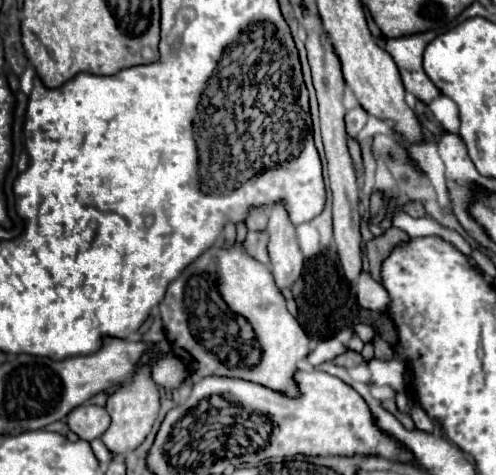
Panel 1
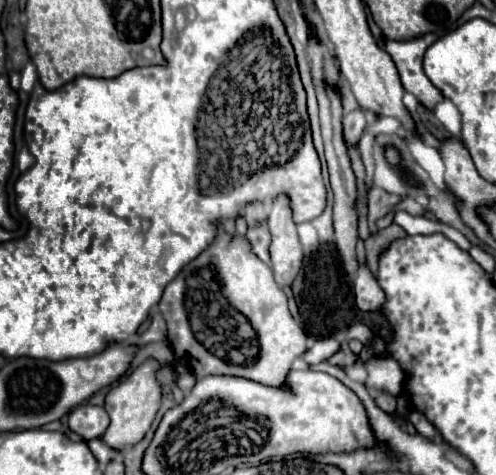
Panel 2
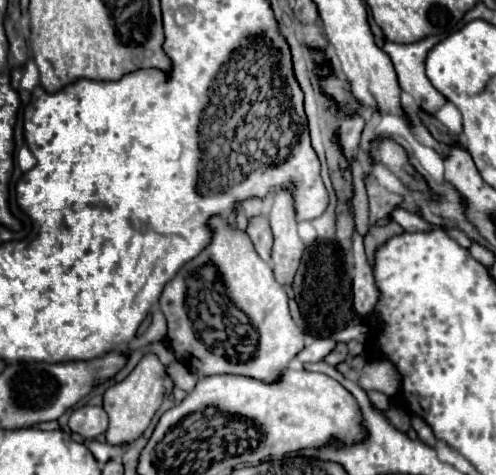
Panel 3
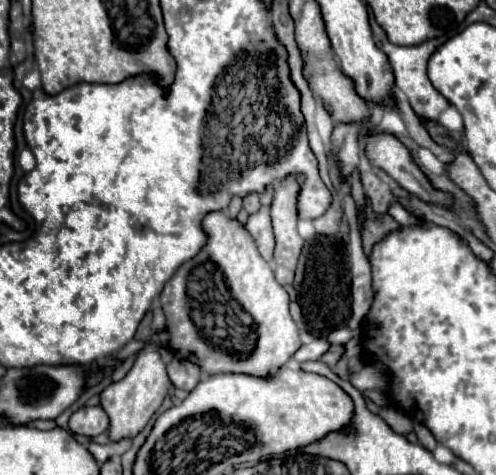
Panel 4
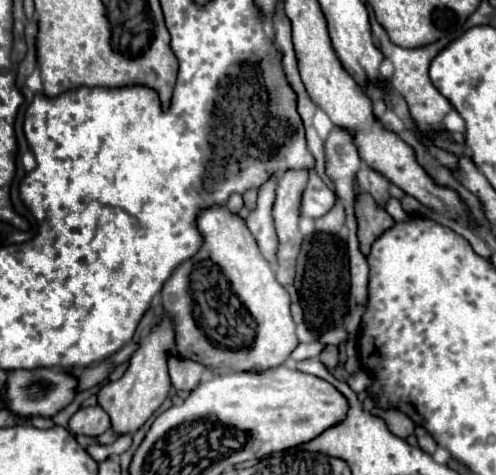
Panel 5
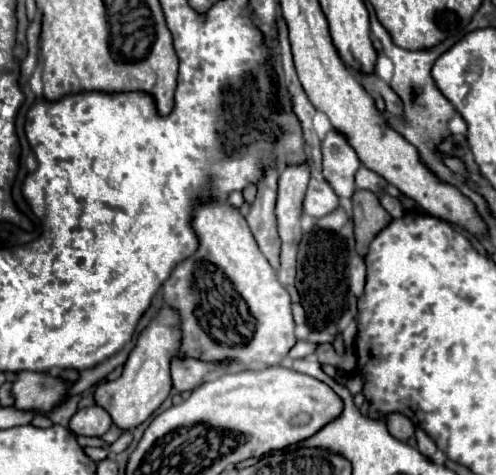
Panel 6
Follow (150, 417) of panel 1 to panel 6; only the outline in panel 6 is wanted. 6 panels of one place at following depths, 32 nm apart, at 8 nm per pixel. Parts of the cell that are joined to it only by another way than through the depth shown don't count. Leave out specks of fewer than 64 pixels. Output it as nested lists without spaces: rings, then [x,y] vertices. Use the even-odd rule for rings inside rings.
[[[162,308],[150,326],[138,336],[136,348],[130,352],[124,372],[114,382],[104,382],[96,388],[96,404],[102,406],[112,422],[120,430],[134,430],[144,420],[152,416],[152,412],[168,398],[172,390],[170,380],[170,358],[178,354],[180,348],[180,318],[172,308]]]

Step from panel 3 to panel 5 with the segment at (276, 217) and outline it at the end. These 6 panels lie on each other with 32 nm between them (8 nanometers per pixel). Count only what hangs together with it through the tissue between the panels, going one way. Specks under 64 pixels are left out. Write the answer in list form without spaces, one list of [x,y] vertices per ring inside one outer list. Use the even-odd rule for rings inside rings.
[[[288,170],[278,178],[278,186],[276,186],[276,202],[272,208],[272,216],[274,216],[274,226],[276,226],[276,234],[278,234],[278,266],[276,266],[276,278],[282,286],[288,286],[294,282],[294,268],[296,268],[296,258],[300,252],[300,244],[302,244],[302,234],[298,230],[298,218],[300,218],[300,196],[302,190],[306,186],[308,174],[304,170]]]

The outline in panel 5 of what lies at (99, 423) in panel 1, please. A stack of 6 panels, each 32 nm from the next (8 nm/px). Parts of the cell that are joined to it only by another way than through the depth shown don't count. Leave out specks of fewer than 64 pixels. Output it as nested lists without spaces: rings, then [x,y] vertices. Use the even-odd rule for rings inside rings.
[[[100,406],[80,408],[70,418],[70,432],[72,434],[86,434],[86,436],[100,436],[110,428],[110,418]]]

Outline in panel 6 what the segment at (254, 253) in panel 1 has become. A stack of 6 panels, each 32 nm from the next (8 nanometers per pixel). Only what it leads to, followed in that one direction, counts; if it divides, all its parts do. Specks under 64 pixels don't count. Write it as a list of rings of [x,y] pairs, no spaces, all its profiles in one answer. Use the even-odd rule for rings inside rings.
[[[270,168],[264,172],[264,178],[258,184],[256,200],[246,216],[246,222],[258,242],[260,252],[278,270],[278,252],[280,252],[280,236],[276,232],[276,218],[274,218],[274,204],[276,204],[276,184],[278,184],[278,170]]]

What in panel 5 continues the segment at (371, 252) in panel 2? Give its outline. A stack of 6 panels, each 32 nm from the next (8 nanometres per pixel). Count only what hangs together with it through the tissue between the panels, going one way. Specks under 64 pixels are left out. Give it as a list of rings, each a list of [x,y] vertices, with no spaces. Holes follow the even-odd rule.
[[[366,192],[356,198],[356,218],[362,254],[368,254],[372,242],[396,224],[396,220],[386,210],[380,210],[372,196]]]

